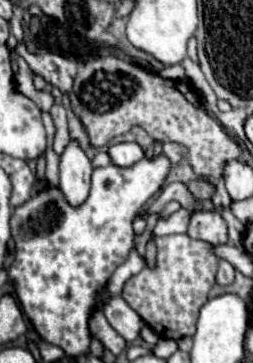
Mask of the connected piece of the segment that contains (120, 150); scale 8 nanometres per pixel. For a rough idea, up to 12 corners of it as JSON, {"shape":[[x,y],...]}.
{"shape":[[134,142],[114,144],[108,154],[116,166],[144,158]]}

